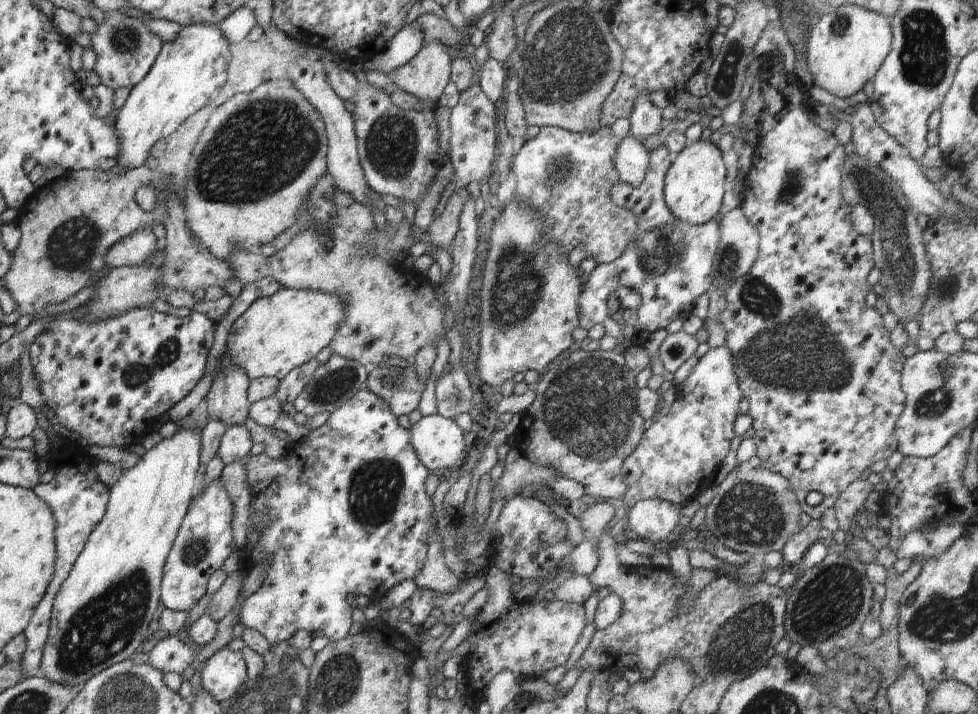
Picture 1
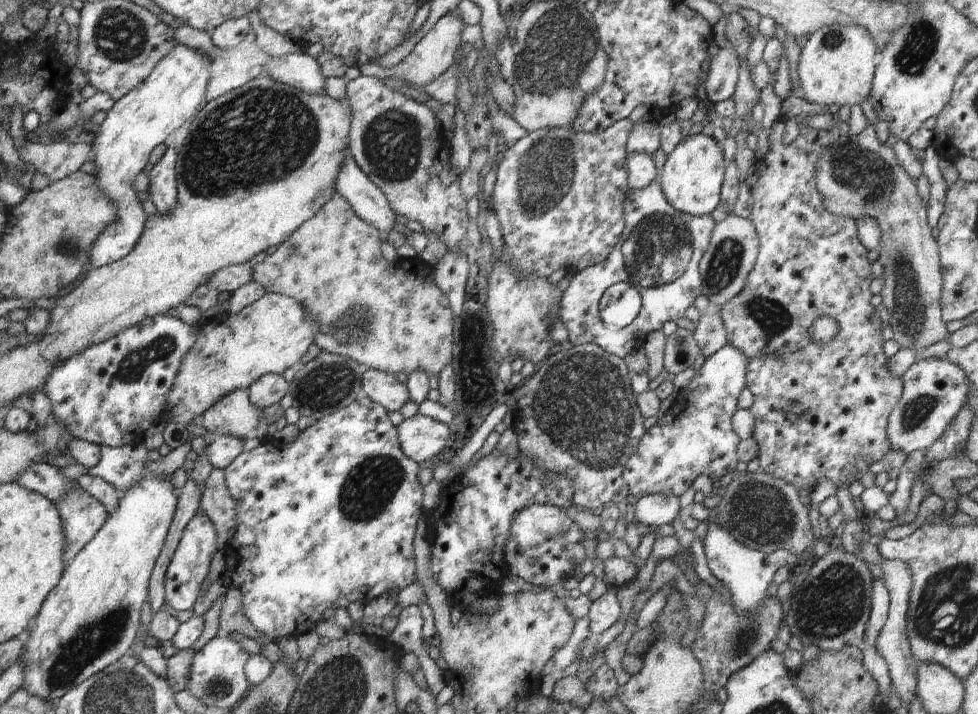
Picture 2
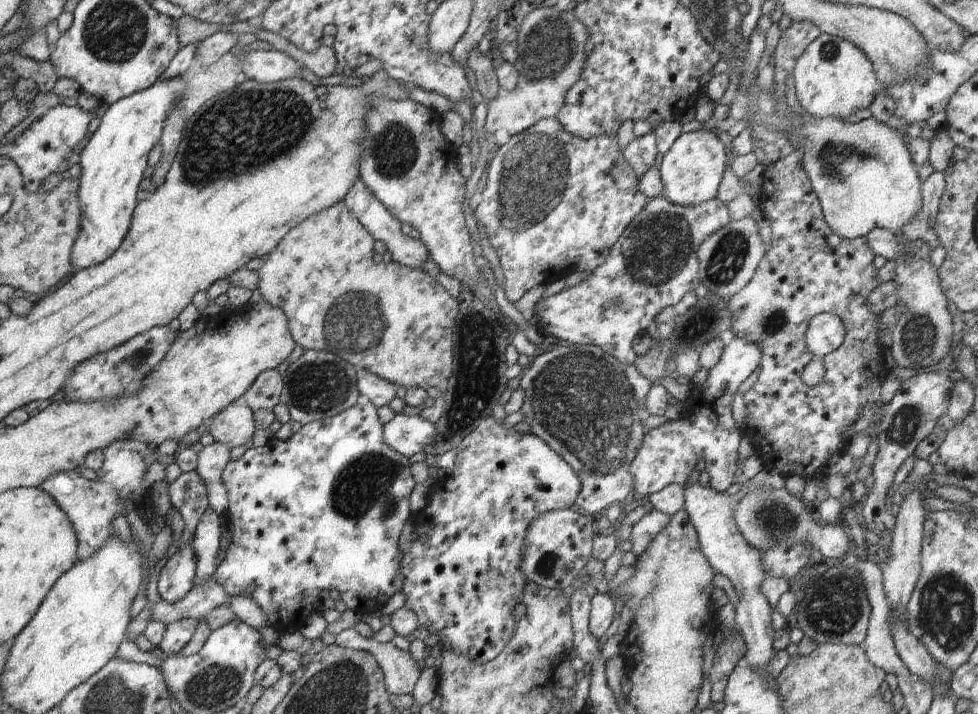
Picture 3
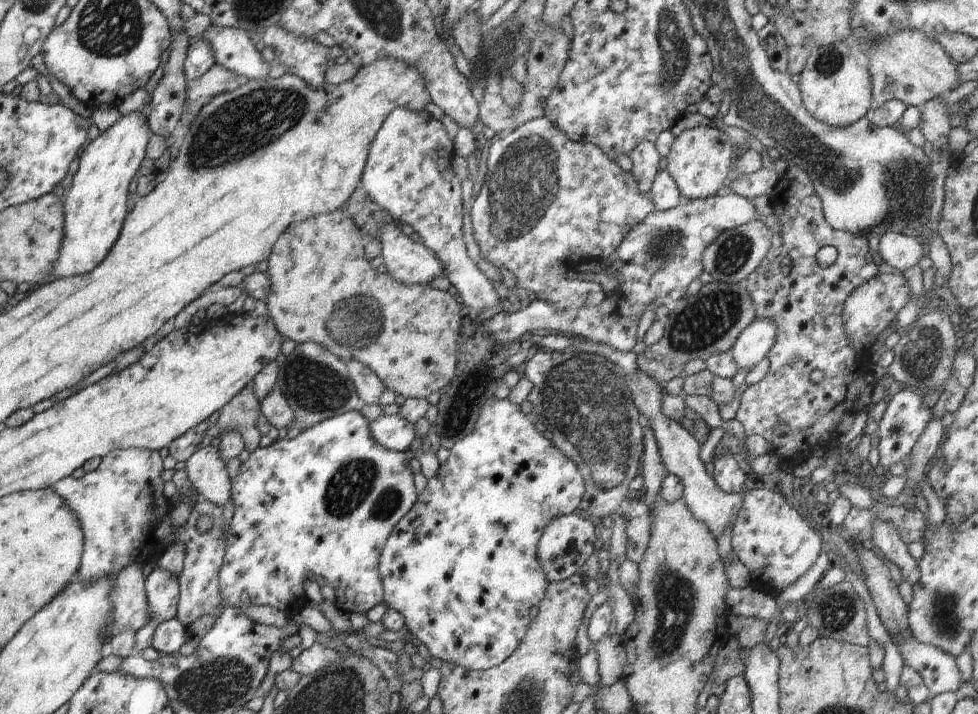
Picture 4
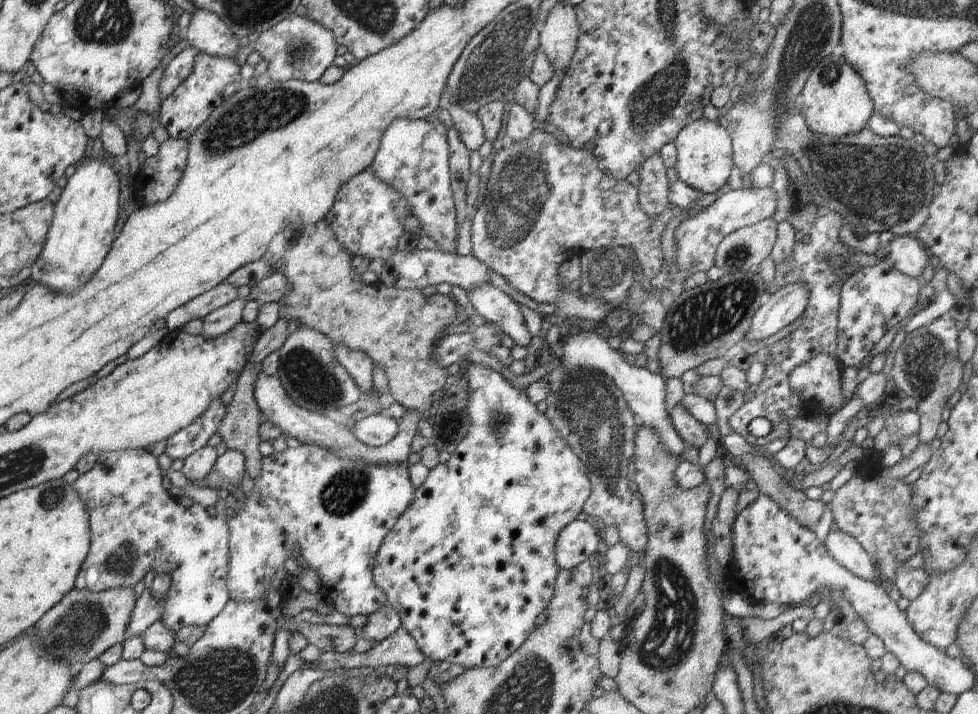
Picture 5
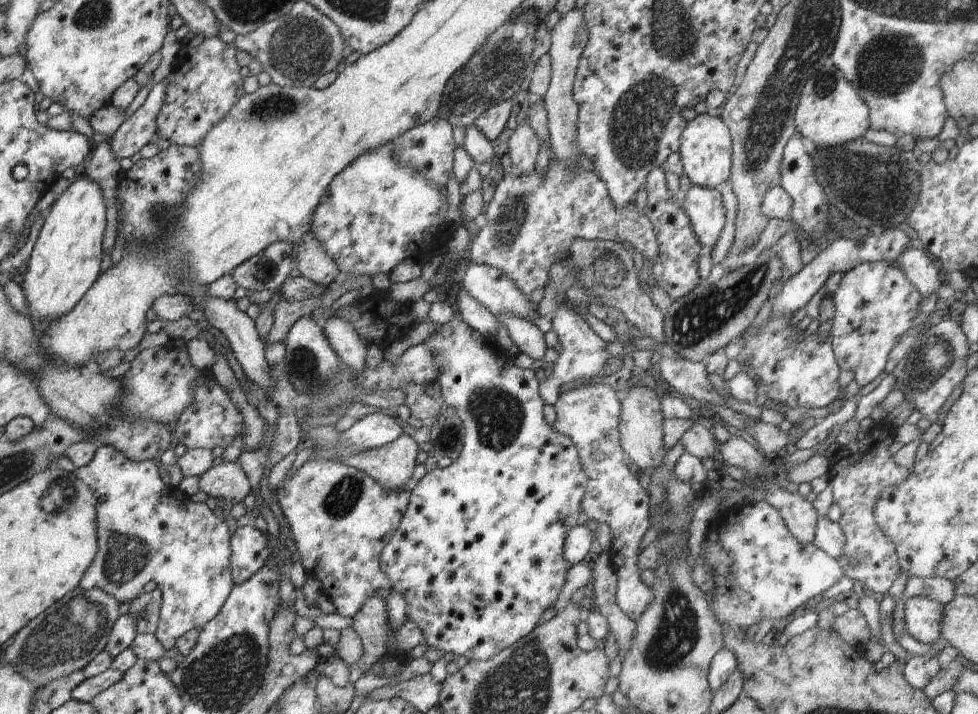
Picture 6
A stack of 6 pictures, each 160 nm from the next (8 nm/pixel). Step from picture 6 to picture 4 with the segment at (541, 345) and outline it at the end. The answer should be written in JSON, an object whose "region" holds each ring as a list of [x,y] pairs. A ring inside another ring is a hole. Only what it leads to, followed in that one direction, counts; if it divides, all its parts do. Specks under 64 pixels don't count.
{"region":[[[400,106],[390,112],[384,125],[378,130],[370,151],[360,188],[376,202],[382,210],[388,212],[393,220],[410,225],[426,246],[440,262],[446,272],[446,278],[456,287],[459,302],[475,310],[487,310],[501,304],[501,297],[494,289],[492,281],[485,277],[474,261],[468,256],[463,232],[462,184],[453,171],[453,158],[456,157],[453,142],[448,138],[440,121],[423,110],[410,110]]]}

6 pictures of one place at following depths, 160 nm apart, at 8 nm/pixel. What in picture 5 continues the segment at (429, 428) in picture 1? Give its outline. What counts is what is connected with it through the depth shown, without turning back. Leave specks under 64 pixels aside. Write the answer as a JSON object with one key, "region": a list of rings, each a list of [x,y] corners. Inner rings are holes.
{"region":[[[368,414],[351,428],[352,434],[369,447],[379,447],[387,442],[399,432],[399,425],[394,418],[386,414]]]}

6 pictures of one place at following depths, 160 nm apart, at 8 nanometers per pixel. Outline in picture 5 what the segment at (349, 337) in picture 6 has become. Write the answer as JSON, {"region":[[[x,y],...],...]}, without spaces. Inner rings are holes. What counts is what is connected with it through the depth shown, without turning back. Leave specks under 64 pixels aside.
{"region":[[[336,345],[334,354],[366,398],[366,392],[373,388],[372,369],[375,362],[365,352],[349,349],[346,345]]]}

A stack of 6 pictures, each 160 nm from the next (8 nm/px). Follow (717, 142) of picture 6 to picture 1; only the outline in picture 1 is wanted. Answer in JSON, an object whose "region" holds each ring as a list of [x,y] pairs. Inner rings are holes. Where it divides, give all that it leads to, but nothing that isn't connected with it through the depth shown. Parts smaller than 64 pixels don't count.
{"region":[[[701,139],[693,141],[674,155],[674,160],[666,171],[663,188],[665,203],[670,212],[688,226],[700,226],[714,220],[718,214],[726,192],[724,185],[728,180],[726,165],[718,146]]]}

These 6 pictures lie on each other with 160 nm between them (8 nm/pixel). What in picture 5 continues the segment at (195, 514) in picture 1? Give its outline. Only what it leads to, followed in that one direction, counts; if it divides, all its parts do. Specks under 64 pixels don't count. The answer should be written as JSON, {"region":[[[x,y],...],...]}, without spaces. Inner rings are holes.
{"region":[[[146,589],[142,595],[137,598],[133,606],[125,632],[125,640],[140,637],[151,624],[154,624],[160,619],[165,602],[166,598],[154,598],[151,590]]]}

